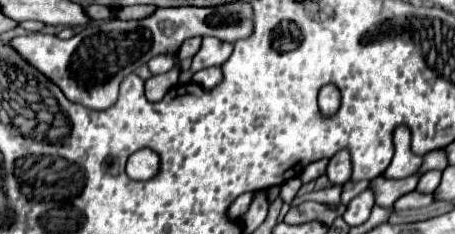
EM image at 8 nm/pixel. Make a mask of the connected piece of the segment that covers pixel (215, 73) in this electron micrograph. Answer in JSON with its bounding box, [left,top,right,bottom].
[193,67,223,89]

